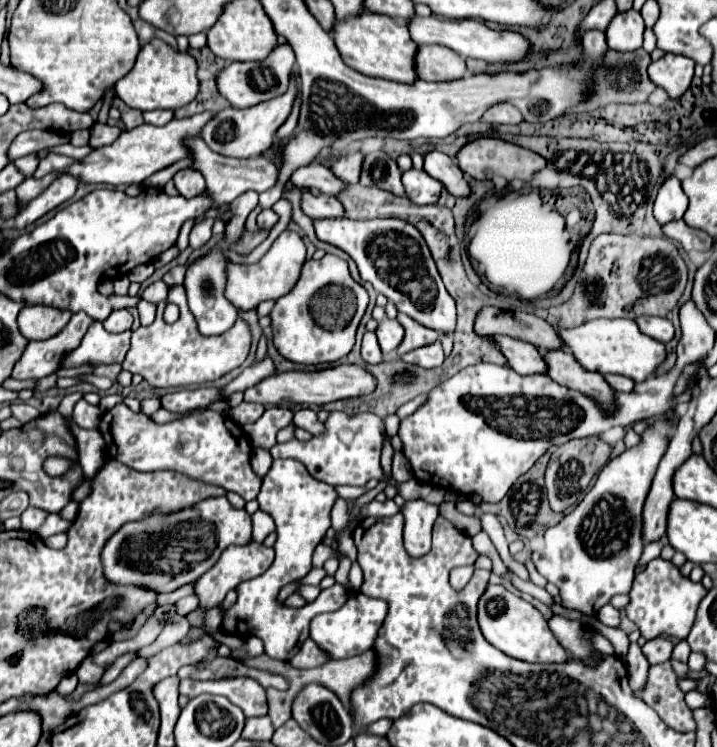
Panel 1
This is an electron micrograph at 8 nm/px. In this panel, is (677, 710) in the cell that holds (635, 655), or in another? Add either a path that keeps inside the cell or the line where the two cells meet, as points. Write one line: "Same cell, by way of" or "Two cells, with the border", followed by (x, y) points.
Two cells, with the border (635, 693), (641, 691), (646, 686), (650, 665)

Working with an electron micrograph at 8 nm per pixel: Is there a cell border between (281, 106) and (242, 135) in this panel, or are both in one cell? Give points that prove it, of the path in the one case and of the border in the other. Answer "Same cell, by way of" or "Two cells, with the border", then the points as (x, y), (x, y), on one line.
Same cell, by way of (248, 137)

